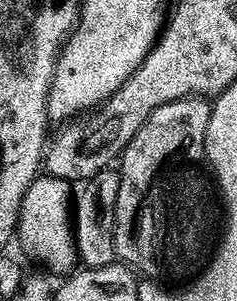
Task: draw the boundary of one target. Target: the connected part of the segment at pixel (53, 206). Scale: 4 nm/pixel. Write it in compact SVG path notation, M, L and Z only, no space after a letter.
M38 174L21 202L17 218L16 242L33 259L42 263L46 272L65 277L78 266L77 241L73 238L70 184L54 175Z

